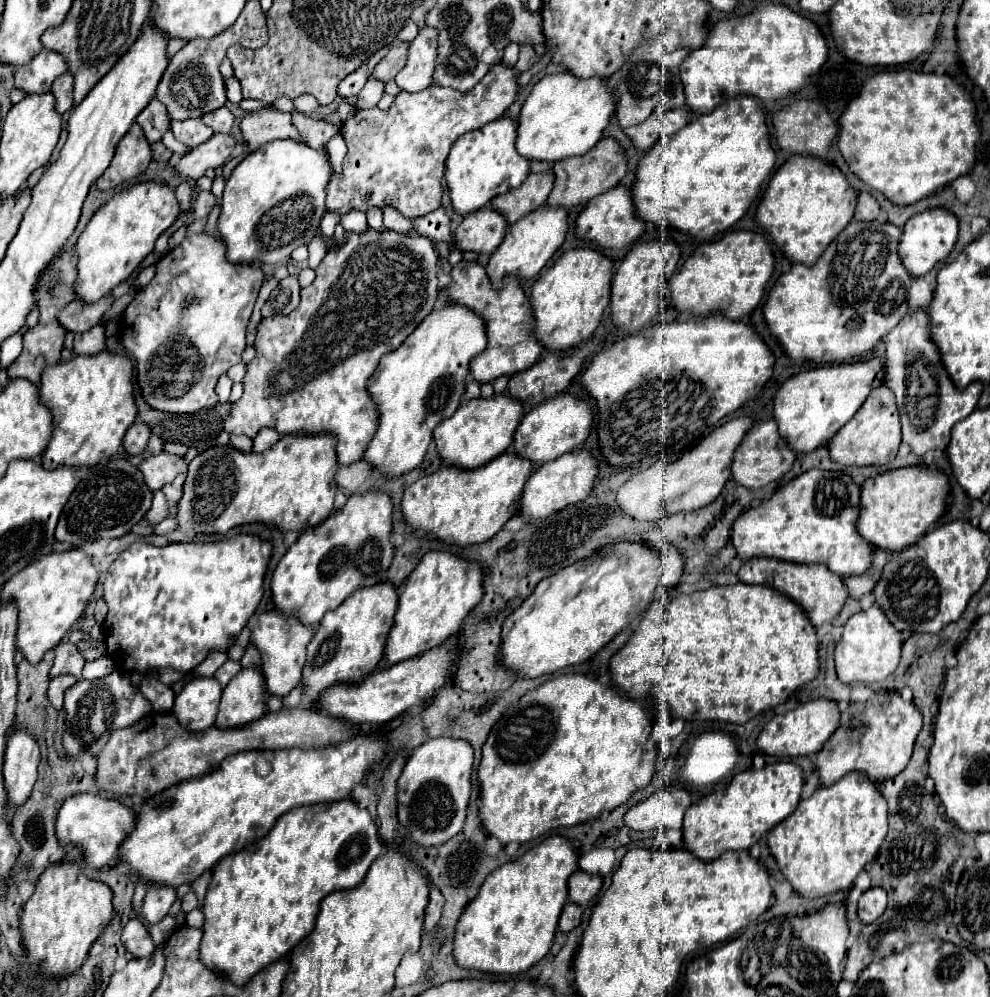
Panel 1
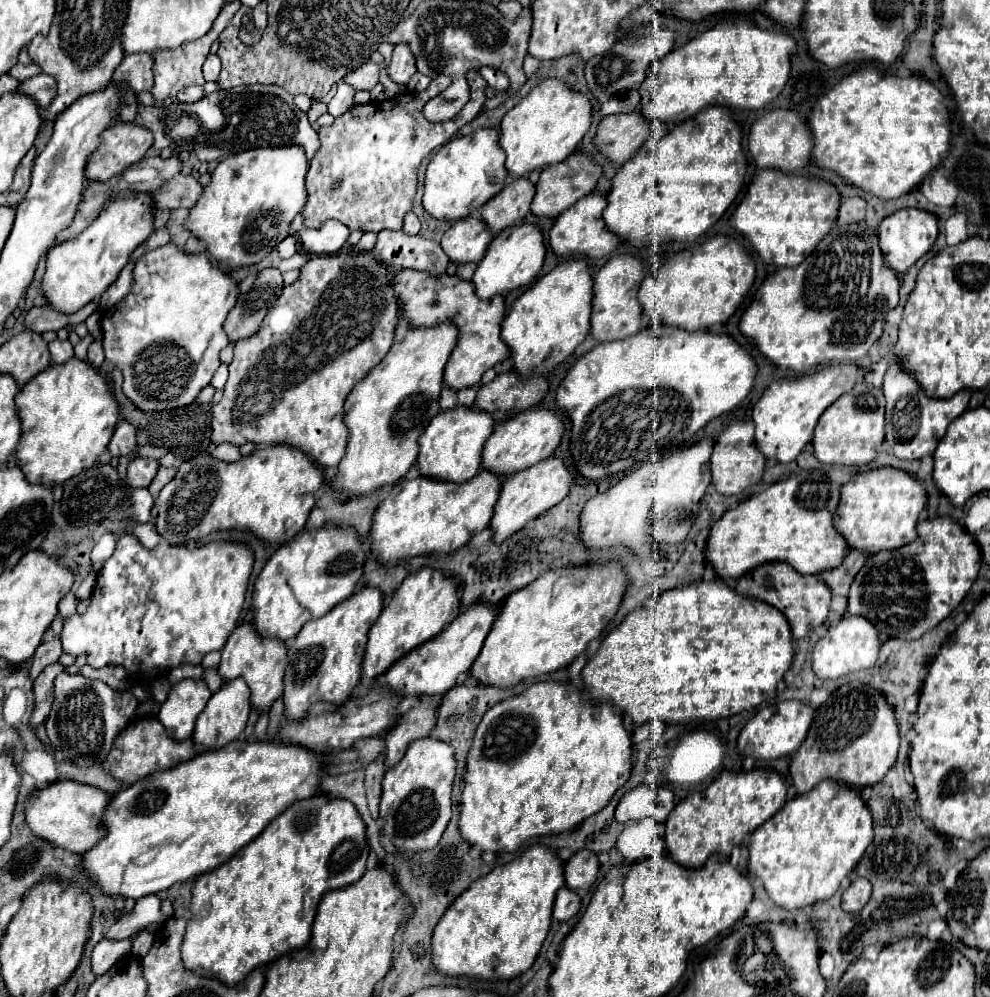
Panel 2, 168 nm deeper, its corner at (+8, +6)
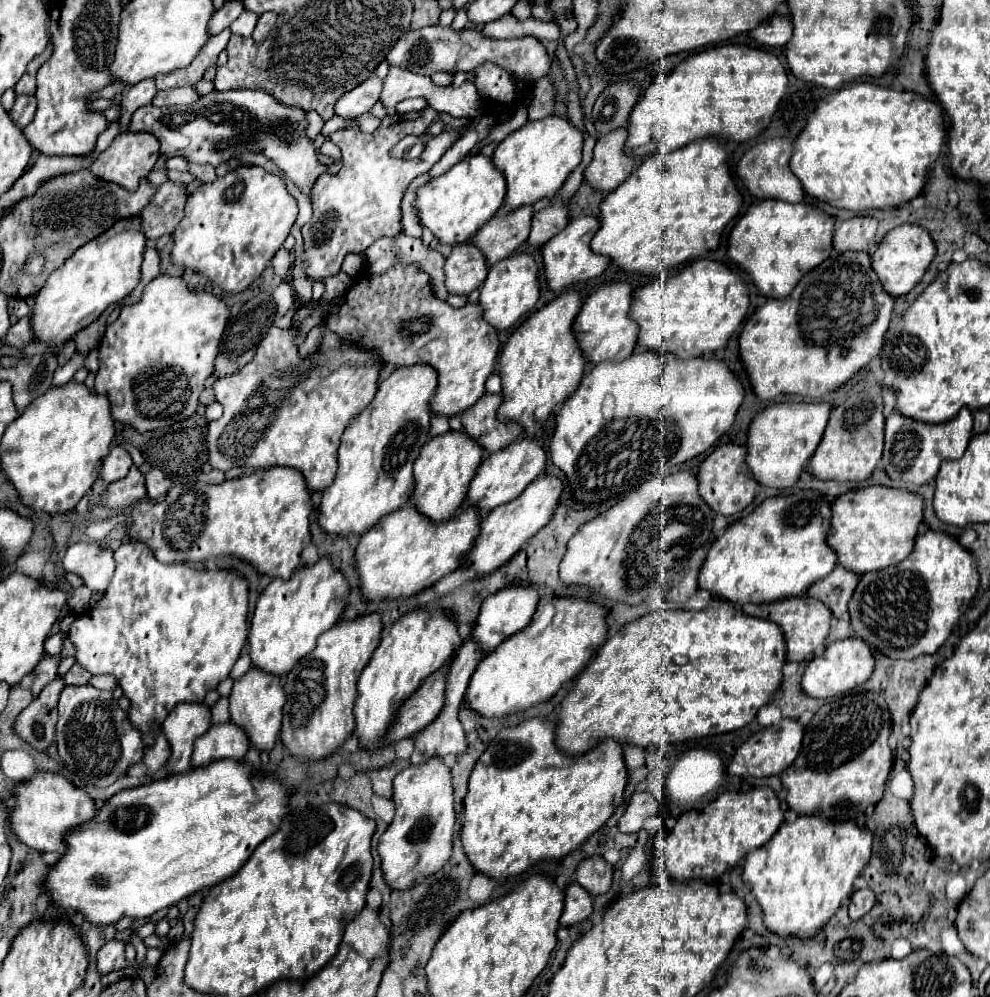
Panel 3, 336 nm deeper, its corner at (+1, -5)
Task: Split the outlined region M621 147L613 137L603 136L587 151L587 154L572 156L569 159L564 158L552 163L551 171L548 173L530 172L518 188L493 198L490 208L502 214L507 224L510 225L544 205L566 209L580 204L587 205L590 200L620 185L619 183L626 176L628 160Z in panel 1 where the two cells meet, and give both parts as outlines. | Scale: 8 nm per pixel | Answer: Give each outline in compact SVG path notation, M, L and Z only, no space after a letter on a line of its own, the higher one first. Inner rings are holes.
M603 136L597 144L594 144L587 154L564 158L551 164L551 171L554 175L554 186L547 197L546 205L555 208L570 209L574 206L587 205L592 199L607 192L619 183L626 176L628 160L624 155L620 143L613 137Z
M531 173L518 188L496 196L490 208L502 214L507 224L514 224L523 216L546 205L547 197L554 186L554 175L548 173Z

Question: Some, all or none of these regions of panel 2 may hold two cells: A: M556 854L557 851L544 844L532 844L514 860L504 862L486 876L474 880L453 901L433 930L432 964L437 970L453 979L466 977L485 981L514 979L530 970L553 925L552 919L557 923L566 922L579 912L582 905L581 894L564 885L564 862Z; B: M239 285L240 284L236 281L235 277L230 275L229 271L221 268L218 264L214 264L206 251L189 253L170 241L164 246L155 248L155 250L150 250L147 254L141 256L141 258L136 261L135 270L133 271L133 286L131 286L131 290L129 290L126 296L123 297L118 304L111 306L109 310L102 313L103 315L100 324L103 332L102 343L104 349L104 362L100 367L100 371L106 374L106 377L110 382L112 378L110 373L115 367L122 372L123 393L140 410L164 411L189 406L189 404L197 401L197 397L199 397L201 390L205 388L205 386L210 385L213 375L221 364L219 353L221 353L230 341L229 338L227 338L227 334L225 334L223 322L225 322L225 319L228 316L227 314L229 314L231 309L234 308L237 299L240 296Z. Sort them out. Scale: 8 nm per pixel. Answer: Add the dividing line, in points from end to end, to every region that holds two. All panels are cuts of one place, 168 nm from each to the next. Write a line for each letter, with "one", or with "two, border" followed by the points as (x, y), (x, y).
A: two, border (564, 885), (555, 894), (551, 908), (552, 918)
B: one

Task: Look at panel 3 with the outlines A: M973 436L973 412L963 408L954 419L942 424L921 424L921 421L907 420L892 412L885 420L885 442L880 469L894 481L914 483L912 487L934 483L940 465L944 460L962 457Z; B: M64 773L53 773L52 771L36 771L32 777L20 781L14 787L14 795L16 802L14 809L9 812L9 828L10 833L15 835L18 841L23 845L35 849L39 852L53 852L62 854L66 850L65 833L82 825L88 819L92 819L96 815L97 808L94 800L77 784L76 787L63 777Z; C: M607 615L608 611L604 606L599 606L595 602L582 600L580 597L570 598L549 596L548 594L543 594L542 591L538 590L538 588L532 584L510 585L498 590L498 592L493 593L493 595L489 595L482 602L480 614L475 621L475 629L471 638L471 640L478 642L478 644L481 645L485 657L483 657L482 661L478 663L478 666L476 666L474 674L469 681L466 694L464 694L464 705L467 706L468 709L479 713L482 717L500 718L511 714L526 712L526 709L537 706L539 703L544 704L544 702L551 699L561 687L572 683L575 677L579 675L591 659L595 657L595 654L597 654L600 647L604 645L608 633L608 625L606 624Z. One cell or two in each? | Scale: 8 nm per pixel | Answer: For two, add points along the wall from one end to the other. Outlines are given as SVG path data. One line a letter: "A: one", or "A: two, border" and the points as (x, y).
A: one
B: one
C: two, border (543, 594), (537, 602), (535, 613), (529, 623), (524, 628), (502, 640), (485, 655)

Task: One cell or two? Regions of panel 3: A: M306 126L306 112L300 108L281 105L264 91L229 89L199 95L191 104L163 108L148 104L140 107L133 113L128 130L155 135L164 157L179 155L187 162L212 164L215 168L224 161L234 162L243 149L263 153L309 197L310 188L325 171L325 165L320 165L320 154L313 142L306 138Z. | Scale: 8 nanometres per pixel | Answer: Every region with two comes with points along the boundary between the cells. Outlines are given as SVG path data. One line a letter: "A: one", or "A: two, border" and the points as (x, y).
A: one

